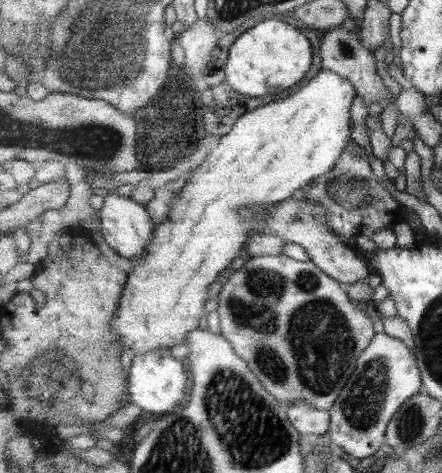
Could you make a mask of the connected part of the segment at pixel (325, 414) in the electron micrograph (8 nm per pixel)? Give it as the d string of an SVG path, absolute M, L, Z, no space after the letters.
M297 401L289 405L287 414L302 436L318 440L328 434L331 428L331 412L318 409L307 401Z

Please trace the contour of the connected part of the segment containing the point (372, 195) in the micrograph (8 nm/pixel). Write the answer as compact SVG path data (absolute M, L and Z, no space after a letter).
M355 142L345 148L335 168L314 179L303 190L305 199L313 199L325 205L329 211L329 225L349 246L354 246L355 238L362 235L365 228L369 228L374 234L383 228L392 229L393 224L405 219L401 216L402 205L399 200L373 174L367 152Z

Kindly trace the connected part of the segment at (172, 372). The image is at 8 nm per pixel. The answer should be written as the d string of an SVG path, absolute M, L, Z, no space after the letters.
M149 351L134 356L129 371L129 393L131 402L142 408L146 418L149 414L172 413L175 406L185 398L185 368L173 355L164 352Z

